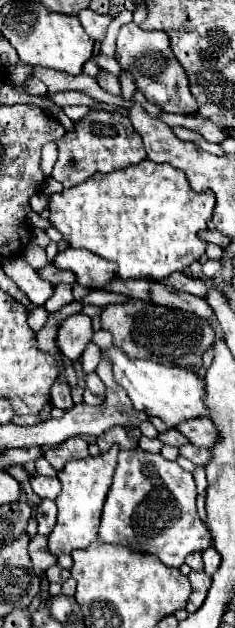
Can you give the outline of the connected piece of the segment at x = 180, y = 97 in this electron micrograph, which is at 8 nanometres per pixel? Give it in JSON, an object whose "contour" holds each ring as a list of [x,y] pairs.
{"contour":[[[128,23],[120,29],[116,45],[120,53],[120,67],[130,69],[130,73],[136,79],[138,91],[142,91],[150,103],[158,105],[166,113],[184,113],[184,115],[196,113],[198,103],[188,89],[186,73],[182,71],[182,65],[174,57],[170,49],[170,39],[164,31],[142,31],[136,23]]]}

